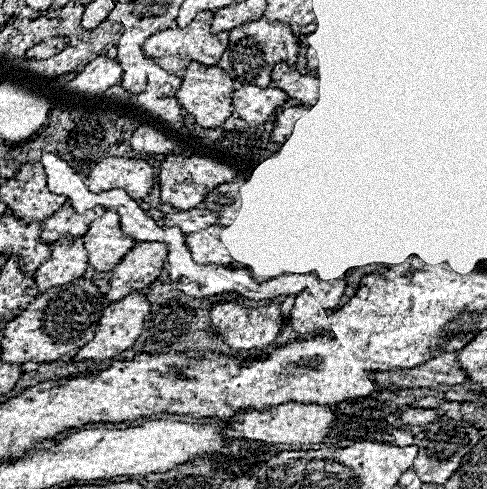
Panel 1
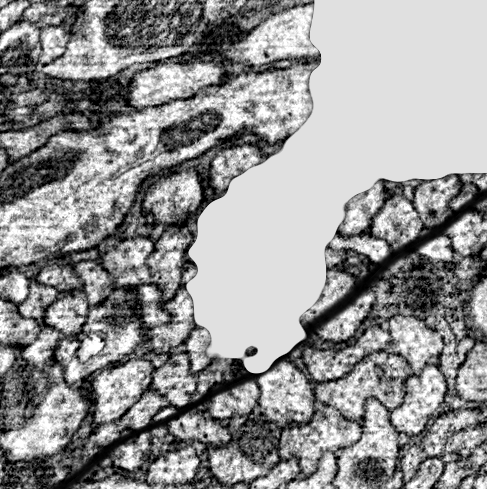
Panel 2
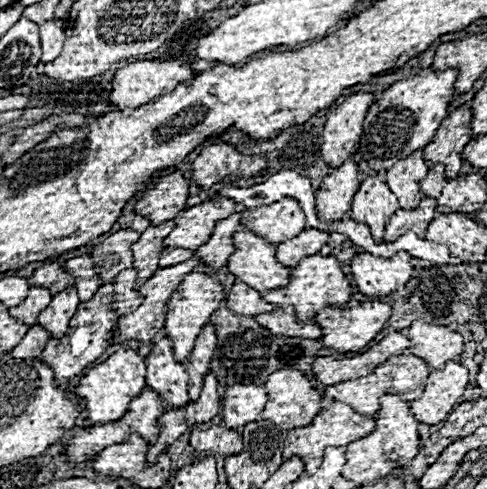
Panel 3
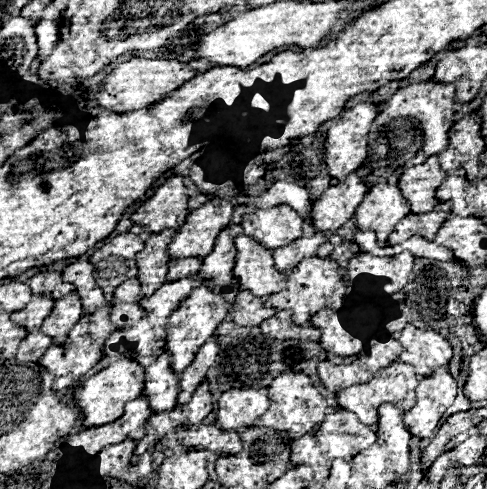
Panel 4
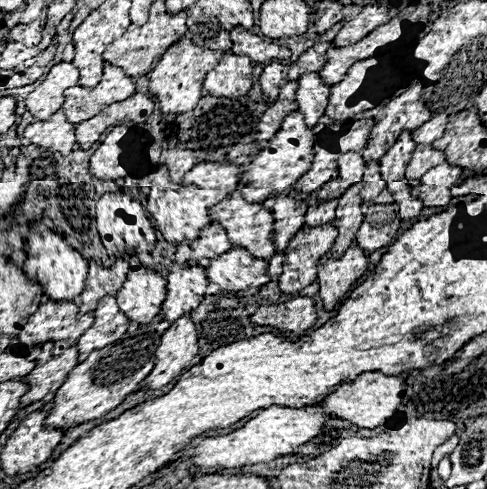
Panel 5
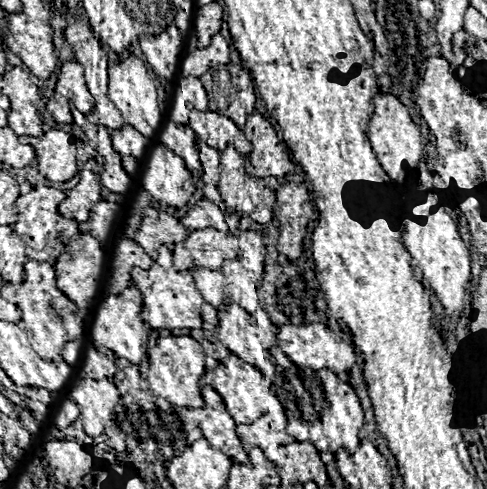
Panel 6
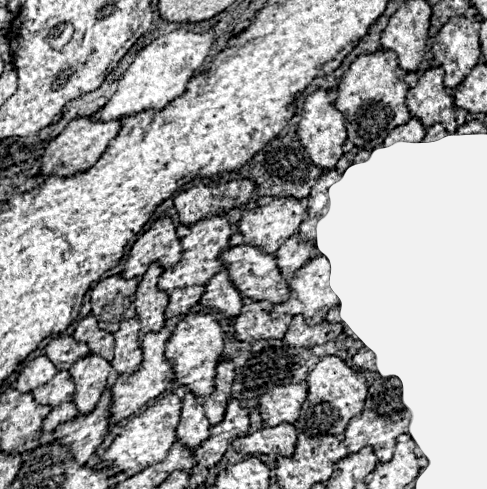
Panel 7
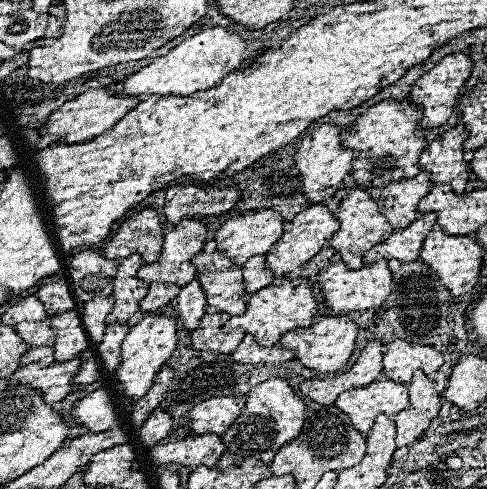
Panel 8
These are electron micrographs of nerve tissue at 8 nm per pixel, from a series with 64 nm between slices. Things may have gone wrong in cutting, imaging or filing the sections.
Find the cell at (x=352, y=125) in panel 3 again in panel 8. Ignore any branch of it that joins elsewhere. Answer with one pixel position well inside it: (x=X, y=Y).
(x=323, y=164)

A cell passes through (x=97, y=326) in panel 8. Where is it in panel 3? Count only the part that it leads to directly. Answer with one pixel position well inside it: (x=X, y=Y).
(x=125, y=300)

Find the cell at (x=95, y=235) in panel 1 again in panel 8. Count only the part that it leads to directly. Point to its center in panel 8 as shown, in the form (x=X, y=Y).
(x=362, y=226)

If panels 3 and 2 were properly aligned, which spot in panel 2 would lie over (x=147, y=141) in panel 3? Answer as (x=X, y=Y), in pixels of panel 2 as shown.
(x=156, y=143)

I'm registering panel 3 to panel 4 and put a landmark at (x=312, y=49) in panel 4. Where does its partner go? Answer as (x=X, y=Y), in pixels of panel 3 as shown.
(x=303, y=45)

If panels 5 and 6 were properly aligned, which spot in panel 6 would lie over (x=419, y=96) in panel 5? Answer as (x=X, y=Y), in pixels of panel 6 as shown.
(x=156, y=45)

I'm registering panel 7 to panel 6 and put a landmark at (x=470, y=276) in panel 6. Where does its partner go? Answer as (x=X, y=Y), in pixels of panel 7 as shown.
(x=185, y=23)

